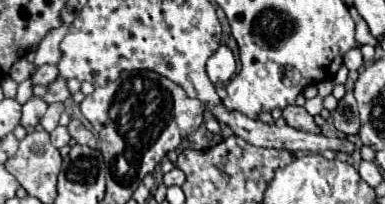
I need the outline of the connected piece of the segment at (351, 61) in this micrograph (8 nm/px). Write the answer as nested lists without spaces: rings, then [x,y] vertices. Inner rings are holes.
[[[358,47],[350,49],[350,51],[344,55],[344,65],[346,65],[350,71],[360,69],[360,67],[364,65],[364,59],[362,59],[362,53],[360,53],[360,49],[358,49]]]

